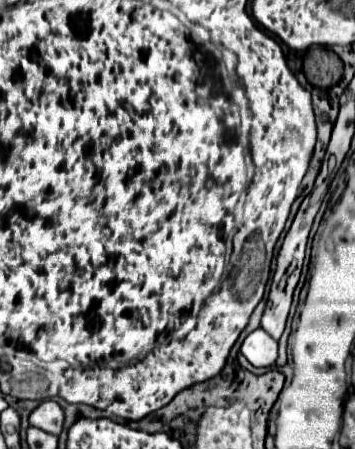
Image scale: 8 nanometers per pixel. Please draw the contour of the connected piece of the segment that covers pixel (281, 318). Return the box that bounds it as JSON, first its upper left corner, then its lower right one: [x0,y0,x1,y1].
[261,263,301,339]

